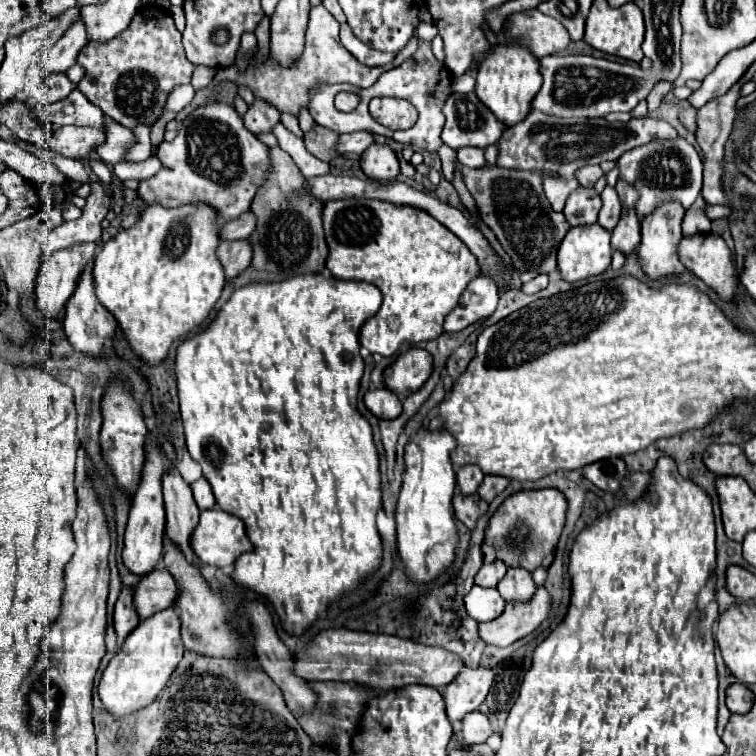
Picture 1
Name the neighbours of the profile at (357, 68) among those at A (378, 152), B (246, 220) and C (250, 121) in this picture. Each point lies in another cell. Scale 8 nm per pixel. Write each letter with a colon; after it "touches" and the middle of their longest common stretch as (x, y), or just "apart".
A: apart
B: apart
C: touches (269, 102)

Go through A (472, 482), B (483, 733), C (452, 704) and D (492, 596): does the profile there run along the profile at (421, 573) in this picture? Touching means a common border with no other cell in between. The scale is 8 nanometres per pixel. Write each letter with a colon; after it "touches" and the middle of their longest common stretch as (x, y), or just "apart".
A: touches (455, 481)
B: apart
C: apart
D: apart

